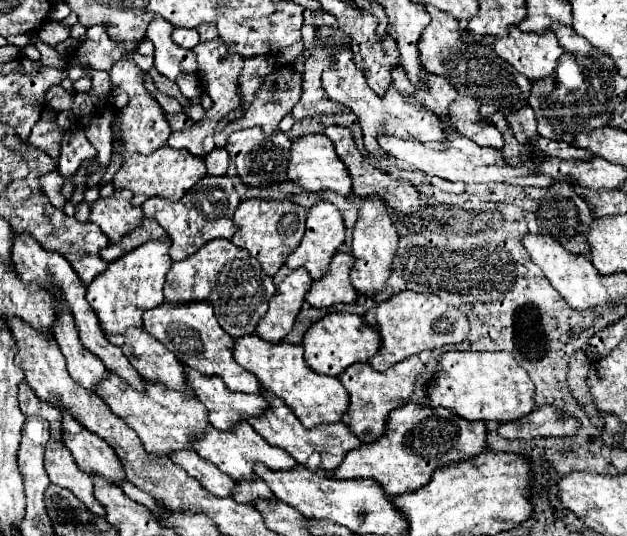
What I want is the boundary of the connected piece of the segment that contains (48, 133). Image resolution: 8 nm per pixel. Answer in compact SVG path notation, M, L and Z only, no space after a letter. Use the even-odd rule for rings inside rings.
M42 113L38 125L32 129L32 133L28 137L28 143L36 145L36 149L44 151L48 157L52 157L54 165L58 165L62 135L64 135L64 131L56 125L56 121L52 121L52 117L48 113Z

